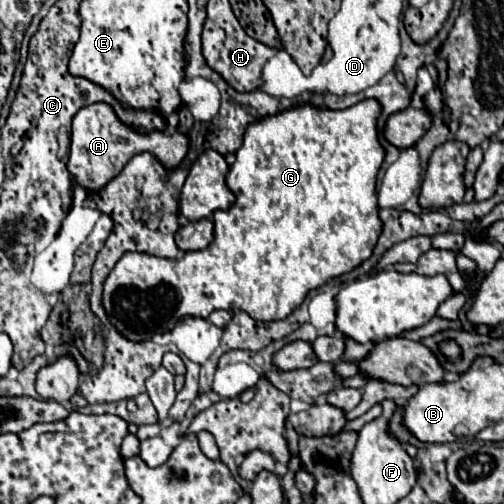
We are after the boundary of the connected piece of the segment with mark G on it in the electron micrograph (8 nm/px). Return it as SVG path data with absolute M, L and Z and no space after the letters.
M363 99L361 103L341 109L341 111L321 109L311 103L305 103L299 107L285 109L277 115L267 115L267 117L251 123L245 131L243 145L235 153L237 159L227 173L227 185L235 193L235 203L225 211L213 213L213 221L215 221L213 243L207 249L187 251L181 259L163 259L163 257L155 257L149 253L125 253L119 259L119 263L113 267L113 271L109 273L109 277L105 281L105 289L103 289L103 307L105 307L111 323L117 327L117 331L121 331L127 339L141 341L157 331L173 329L173 323L177 323L177 319L181 319L185 315L205 319L205 317L209 317L211 311L217 311L217 309L227 309L227 311L243 309L257 321L285 319L285 315L289 315L289 311L293 311L293 307L297 307L297 303L303 303L305 295L311 289L317 289L321 283L327 283L333 277L353 271L361 261L369 259L373 253L373 247L381 235L381 229L383 229L383 223L381 223L379 211L377 211L377 173L379 173L379 167L385 157L385 149L381 147L379 133L377 133L379 115L381 115L381 105L377 103L377 99Z

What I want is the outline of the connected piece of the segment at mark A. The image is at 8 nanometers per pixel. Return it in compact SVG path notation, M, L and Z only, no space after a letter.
M93 103L83 107L75 117L73 117L73 127L71 127L71 155L69 155L69 171L75 175L77 183L83 185L89 193L99 191L109 179L121 173L125 163L143 151L149 151L167 169L173 169L181 163L181 159L187 155L189 149L189 137L181 131L175 131L173 135L167 135L165 131L147 131L139 133L137 129L125 125L111 105L107 103Z

